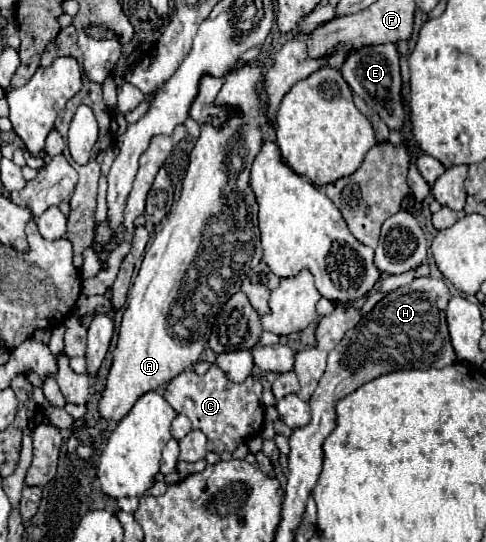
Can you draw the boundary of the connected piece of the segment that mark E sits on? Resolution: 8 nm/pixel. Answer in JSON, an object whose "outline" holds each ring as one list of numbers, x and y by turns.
{"outline":[[383,43,383,45,363,45,361,49,353,49,341,67,343,79,351,85,353,93,365,99,365,103,381,117,381,121,391,131,401,131,407,119,407,109,401,97,401,75,399,75,399,47,397,43]]}

